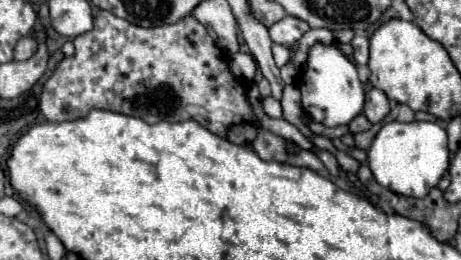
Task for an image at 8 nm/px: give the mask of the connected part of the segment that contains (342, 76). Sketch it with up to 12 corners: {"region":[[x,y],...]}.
{"region":[[336,45],[310,47],[304,111],[326,127],[362,113],[356,65]]}

